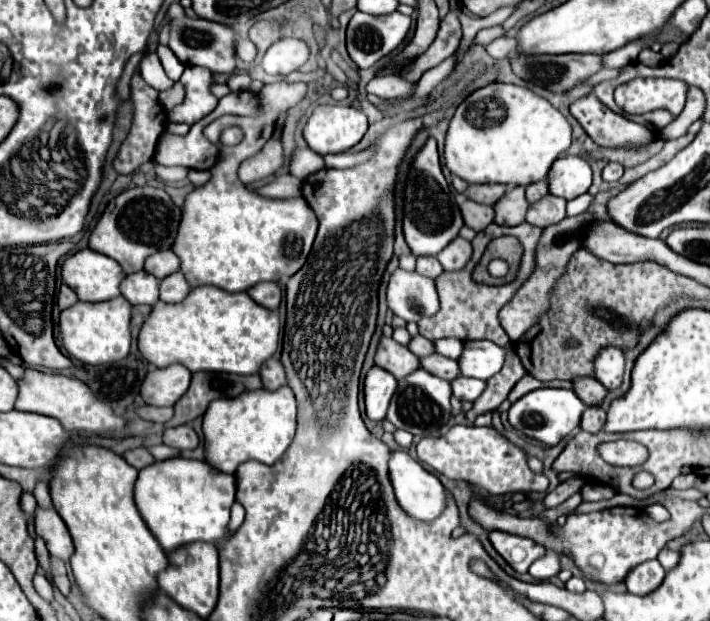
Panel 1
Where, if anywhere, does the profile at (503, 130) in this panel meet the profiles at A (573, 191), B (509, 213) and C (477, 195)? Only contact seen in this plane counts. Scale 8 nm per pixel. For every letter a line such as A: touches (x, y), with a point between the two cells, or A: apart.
A: touches (553, 163)
B: touches (518, 185)
C: touches (490, 183)

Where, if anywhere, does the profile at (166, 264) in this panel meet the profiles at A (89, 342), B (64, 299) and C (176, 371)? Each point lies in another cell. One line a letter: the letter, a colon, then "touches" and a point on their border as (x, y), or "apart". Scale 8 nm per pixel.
A: apart
B: apart
C: apart

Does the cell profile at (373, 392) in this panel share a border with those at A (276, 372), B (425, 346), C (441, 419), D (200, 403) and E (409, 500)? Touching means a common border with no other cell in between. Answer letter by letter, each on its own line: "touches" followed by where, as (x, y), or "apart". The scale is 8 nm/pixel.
A: apart
B: apart
C: touches (391, 399)
D: apart
E: apart

